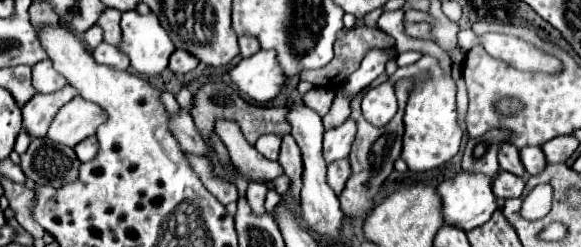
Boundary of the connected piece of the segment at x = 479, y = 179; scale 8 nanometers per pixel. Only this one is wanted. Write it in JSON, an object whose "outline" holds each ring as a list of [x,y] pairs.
{"outline":[[[458,173],[456,177],[448,179],[448,181],[442,181],[436,191],[442,199],[442,219],[444,219],[444,225],[454,225],[462,231],[472,231],[474,227],[480,227],[484,225],[492,213],[498,209],[498,203],[494,199],[494,193],[492,193],[492,177],[486,177],[486,175],[480,175],[480,173]]]}

